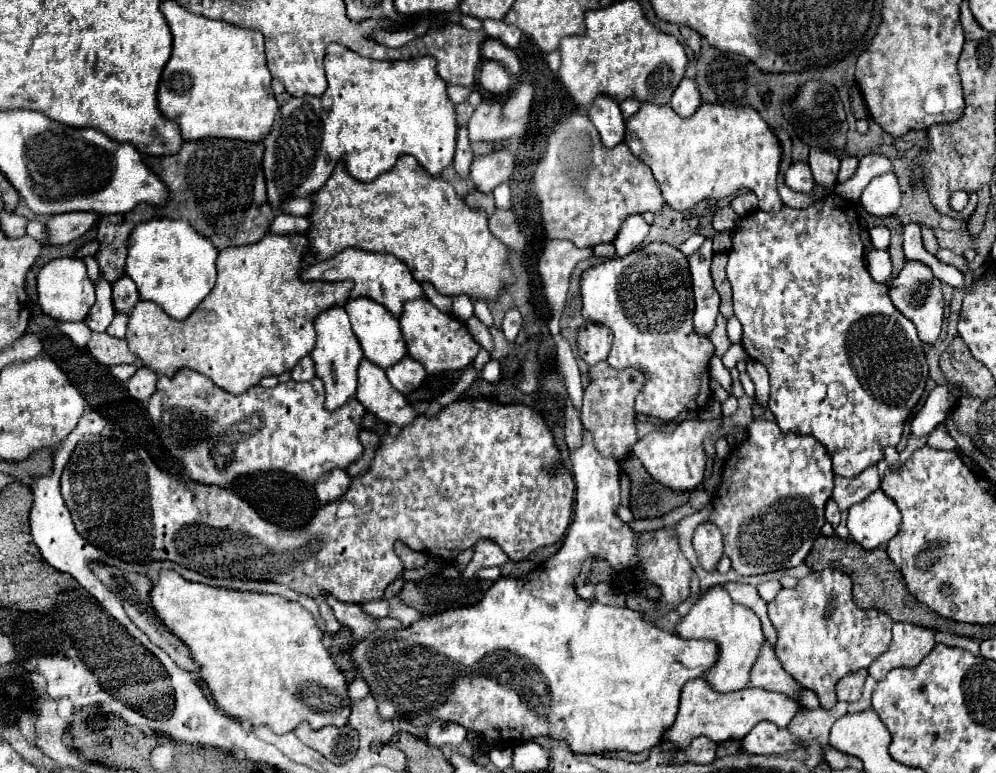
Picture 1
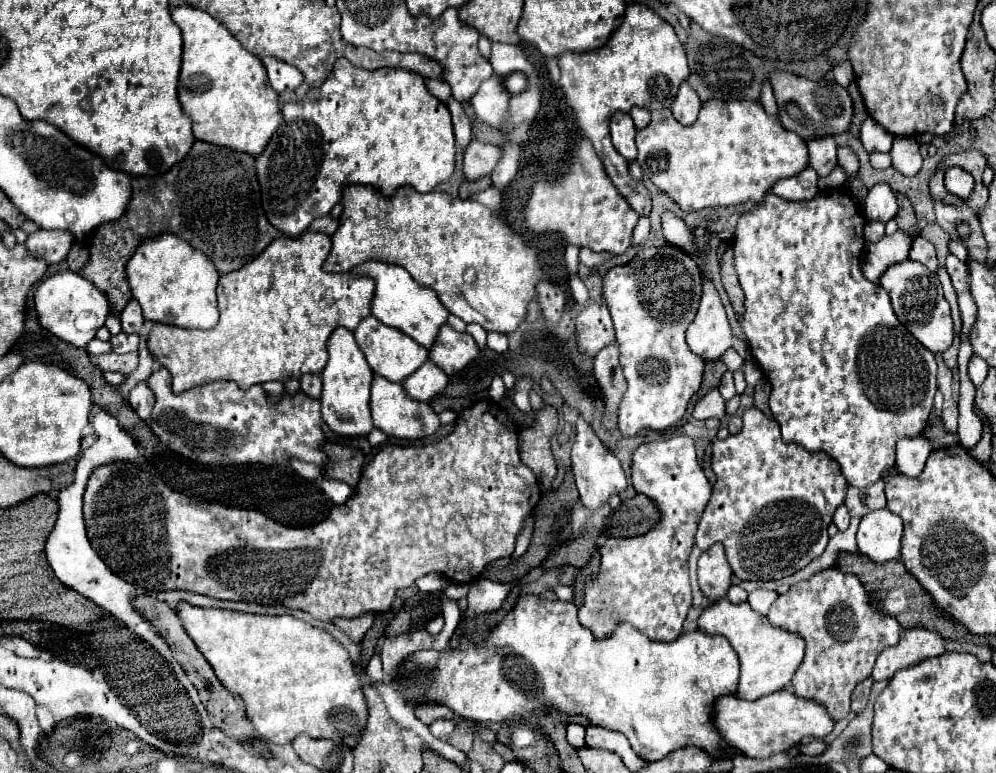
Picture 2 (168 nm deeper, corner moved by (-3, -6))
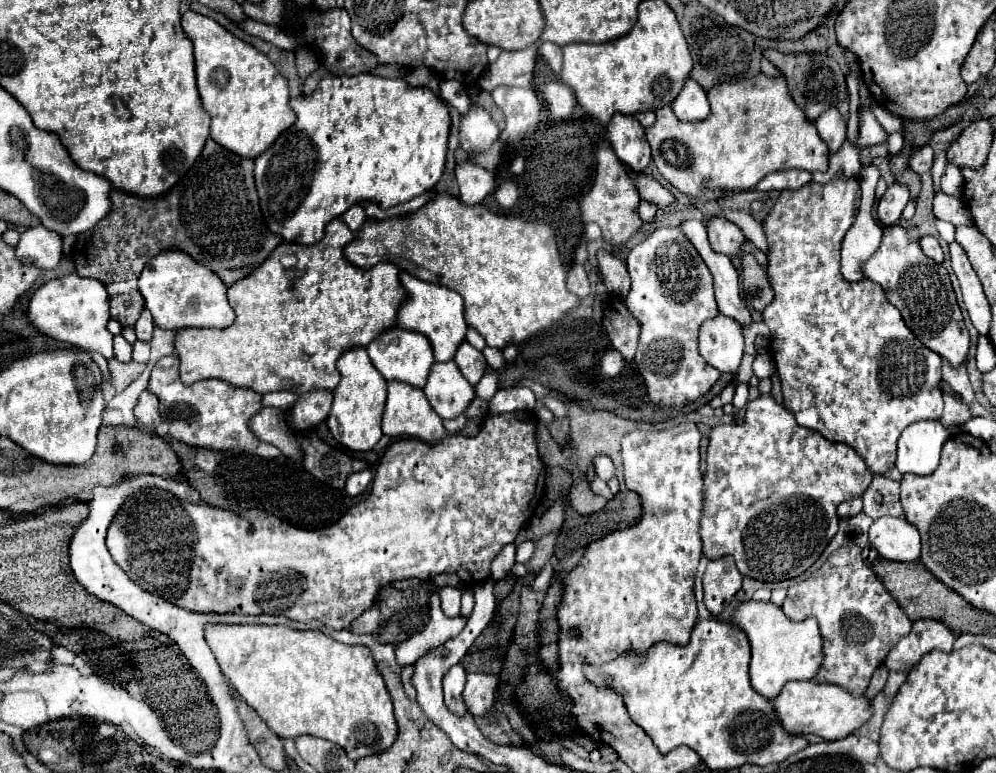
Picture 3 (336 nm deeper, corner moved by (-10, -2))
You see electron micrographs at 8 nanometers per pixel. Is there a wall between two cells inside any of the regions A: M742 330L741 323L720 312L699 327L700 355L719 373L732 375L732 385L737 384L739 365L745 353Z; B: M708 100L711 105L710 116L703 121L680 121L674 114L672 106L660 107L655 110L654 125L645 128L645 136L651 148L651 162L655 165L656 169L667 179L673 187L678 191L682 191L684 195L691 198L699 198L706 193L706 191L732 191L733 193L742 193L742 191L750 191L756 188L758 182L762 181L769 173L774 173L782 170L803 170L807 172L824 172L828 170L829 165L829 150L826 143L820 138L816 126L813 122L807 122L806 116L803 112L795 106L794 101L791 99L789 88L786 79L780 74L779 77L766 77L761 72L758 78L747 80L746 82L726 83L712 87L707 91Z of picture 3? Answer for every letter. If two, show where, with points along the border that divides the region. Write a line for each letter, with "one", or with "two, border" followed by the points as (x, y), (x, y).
A: one
B: one

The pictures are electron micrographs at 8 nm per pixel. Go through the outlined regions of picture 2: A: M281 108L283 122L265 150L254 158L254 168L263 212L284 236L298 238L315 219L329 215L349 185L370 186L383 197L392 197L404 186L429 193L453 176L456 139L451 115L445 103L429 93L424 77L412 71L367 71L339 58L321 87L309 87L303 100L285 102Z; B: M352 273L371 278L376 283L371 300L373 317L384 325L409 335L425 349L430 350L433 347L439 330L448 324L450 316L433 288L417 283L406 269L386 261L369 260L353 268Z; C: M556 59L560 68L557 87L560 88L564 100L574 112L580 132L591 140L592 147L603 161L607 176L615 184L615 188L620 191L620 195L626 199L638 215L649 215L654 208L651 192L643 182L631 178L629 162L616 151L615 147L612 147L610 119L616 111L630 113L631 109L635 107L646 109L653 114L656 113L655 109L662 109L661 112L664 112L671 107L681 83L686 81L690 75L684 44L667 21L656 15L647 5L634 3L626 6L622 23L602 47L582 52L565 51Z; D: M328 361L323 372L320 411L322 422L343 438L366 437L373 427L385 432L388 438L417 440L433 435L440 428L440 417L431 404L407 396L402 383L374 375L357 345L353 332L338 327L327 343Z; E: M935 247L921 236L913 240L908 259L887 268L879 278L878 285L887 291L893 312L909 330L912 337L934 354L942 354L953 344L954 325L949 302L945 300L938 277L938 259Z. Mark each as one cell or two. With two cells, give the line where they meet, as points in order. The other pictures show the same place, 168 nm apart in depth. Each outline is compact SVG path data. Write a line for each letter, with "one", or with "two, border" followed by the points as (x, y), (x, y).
A: one
B: one
C: one
D: two, border (374, 375), (370, 384), (369, 394), (369, 409), (374, 426)
E: two, border (908, 258), (918, 260), (932, 271), (937, 272)

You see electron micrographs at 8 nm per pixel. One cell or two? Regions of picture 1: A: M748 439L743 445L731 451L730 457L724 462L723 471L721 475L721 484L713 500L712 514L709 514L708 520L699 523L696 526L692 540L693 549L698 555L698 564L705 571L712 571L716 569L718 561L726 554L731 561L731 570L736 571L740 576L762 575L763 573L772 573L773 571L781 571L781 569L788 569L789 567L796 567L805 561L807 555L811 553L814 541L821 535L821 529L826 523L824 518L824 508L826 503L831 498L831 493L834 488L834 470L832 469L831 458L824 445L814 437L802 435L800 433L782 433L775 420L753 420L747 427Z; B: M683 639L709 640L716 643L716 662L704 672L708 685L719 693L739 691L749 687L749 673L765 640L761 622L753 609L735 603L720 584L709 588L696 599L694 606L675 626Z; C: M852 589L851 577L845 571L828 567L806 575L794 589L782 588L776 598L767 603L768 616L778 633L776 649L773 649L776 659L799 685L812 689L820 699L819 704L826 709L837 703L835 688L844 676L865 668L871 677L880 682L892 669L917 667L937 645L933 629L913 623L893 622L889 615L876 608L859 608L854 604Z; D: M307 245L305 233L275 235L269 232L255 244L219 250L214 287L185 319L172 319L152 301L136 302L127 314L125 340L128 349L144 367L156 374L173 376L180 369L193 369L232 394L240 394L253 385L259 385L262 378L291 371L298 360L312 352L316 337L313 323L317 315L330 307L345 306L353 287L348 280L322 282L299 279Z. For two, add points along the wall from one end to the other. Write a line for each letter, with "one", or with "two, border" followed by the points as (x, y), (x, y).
A: two, border (706, 520), (709, 520), (719, 530), (722, 537), (723, 553)
B: one
C: two, border (893, 622), (890, 629), (889, 645), (865, 668)
D: one

